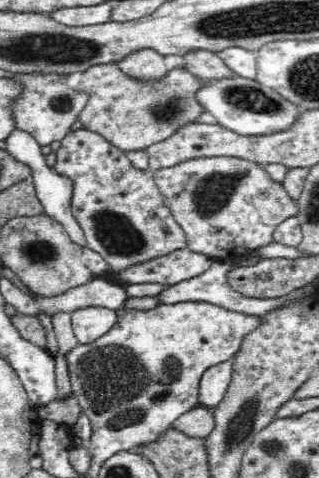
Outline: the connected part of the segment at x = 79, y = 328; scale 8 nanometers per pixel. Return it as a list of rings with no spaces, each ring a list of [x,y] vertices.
[[[79,307],[70,314],[75,337],[81,344],[93,343],[117,322],[116,311],[103,307]]]

